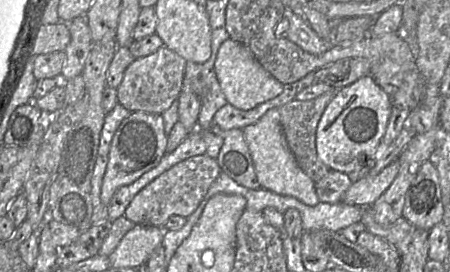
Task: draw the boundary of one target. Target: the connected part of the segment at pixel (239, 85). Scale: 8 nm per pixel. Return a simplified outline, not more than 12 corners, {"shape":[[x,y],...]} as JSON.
{"shape":[[228,38],[215,71],[228,104],[251,110],[284,85]]}

